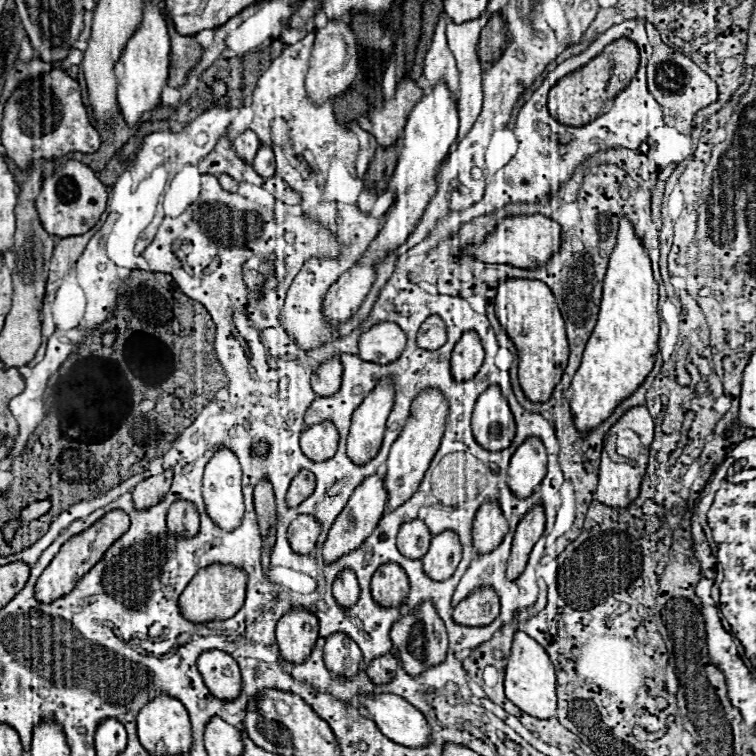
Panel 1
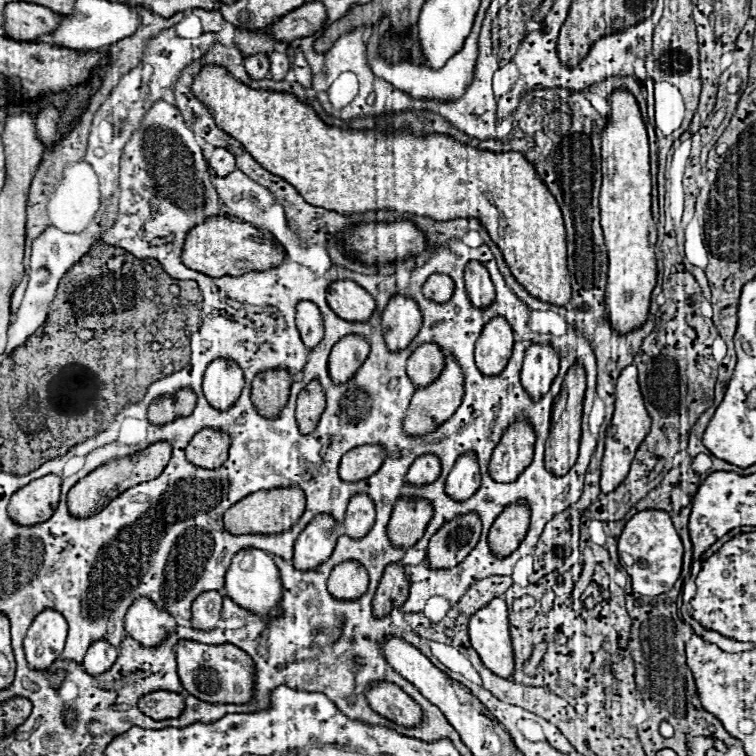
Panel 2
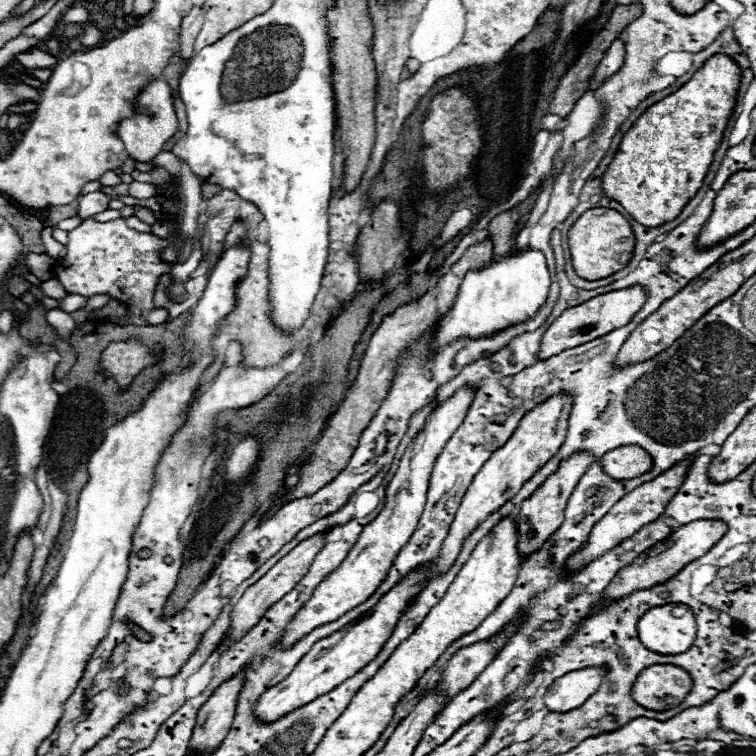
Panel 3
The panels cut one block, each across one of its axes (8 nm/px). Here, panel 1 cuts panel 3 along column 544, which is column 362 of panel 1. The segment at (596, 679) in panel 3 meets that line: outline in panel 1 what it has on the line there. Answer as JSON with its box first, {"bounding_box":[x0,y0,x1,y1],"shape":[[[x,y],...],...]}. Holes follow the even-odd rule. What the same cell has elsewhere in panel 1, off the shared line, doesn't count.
{"bounding_box":[358,694,430,748],"shape":[[[368,694],[358,696],[370,718],[390,740],[418,748],[430,740],[430,726],[424,716],[396,694]]]}

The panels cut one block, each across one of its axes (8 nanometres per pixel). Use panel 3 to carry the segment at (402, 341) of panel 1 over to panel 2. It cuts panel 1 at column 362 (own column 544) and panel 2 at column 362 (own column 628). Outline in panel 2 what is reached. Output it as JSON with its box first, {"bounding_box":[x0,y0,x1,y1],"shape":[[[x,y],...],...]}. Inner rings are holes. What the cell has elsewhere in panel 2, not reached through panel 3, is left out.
{"bounding_box":[326,280,376,322],"shape":[[[336,280],[326,292],[328,306],[344,320],[366,322],[376,310],[374,298],[354,280]]]}

